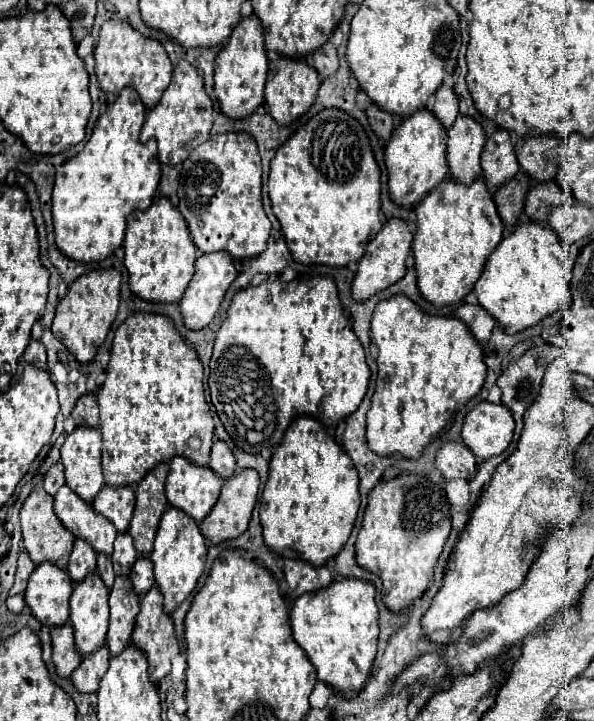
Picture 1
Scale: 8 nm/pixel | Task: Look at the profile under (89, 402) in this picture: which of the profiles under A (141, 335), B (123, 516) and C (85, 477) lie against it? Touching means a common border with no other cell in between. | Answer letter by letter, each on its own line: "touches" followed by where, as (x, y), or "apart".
A: touches (98, 410)
B: apart
C: touches (88, 426)

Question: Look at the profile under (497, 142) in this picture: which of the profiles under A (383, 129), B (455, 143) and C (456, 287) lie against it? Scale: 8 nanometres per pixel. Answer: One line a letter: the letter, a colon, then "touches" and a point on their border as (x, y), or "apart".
A: apart
B: touches (480, 156)
C: touches (486, 183)

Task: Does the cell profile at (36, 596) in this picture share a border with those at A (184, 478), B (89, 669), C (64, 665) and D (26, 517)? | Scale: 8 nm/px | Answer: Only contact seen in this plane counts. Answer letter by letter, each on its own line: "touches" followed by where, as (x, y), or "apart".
A: apart
B: apart
C: touches (59, 624)
D: touches (52, 563)

